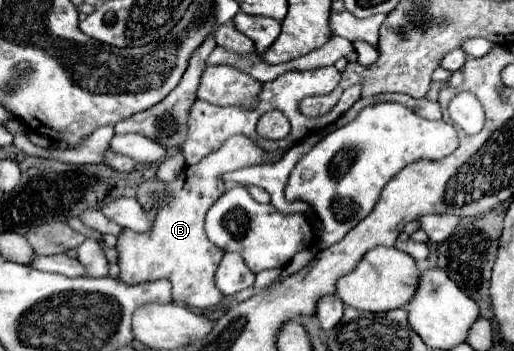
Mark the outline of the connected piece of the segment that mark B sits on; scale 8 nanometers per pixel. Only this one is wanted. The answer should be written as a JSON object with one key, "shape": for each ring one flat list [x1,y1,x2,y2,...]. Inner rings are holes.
{"shape":[[240,134,226,140,224,146,212,156,206,156,194,166,186,166,180,172,178,180,172,184,164,184,156,178,142,182,140,188,136,190,136,198,144,208,148,210,154,208,152,194,164,196,166,202,158,208,158,216,152,232,138,234,124,230,124,236,118,238,118,252,120,252,118,266,120,266,122,282,144,284,166,278,172,284,174,302,182,302,190,308,200,308,200,310,214,308,218,302,222,302,224,294,216,288,214,274,224,256,224,250,212,244,204,230,206,212,224,190,224,182,220,180,220,176,228,170,240,170,256,164,272,164,278,162,282,156,284,150,266,152,252,138]]}

